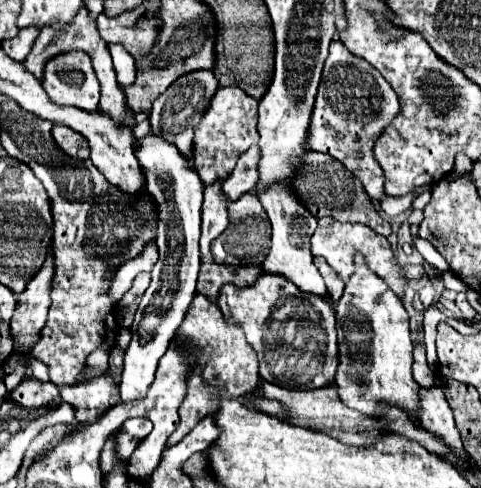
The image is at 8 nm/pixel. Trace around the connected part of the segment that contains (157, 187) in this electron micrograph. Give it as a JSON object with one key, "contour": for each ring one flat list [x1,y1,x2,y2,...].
{"contour":[[145,136,137,152,139,166,147,174,147,190,159,210,157,248,159,258,151,270,151,284,143,294,143,300,135,312,131,326,133,340,125,352,125,368,121,374,121,398,123,402,145,396,149,384,155,378,157,362,167,352,175,330,183,322,193,296,195,282,201,268,199,234,201,234,201,204,203,186,195,168,179,154,179,150,157,136]]}

